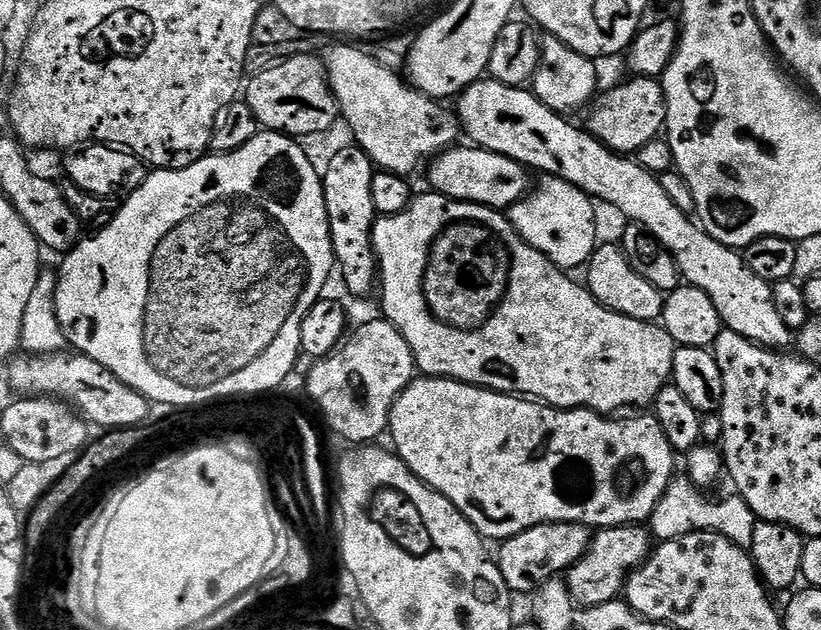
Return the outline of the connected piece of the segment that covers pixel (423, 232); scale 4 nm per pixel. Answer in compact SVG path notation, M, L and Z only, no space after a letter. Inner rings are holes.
M431 190L425 191L425 196L417 195L413 199L412 203L409 204L406 210L402 210L398 214L393 216L380 216L377 219L373 229L373 247L377 250L378 262L380 265L380 280L382 283L382 290L384 288L384 312L383 315L387 320L392 323L398 331L406 338L406 342L410 346L412 356L416 359L416 367L425 376L443 376L446 380L460 380L464 384L473 384L479 388L489 388L491 392L503 392L505 394L516 394L519 393L521 397L531 398L537 402L543 402L551 407L558 409L566 408L588 408L591 412L598 412L601 414L620 414L623 408L632 408L628 410L648 410L653 407L656 403L656 396L662 391L663 388L673 379L673 370L675 354L677 350L677 343L673 340L672 336L668 332L668 329L661 326L656 322L649 322L646 320L635 320L634 318L626 318L622 314L617 312L611 312L609 308L603 308L592 293L588 291L587 287L583 283L580 284L576 280L571 280L569 273L563 268L558 268L554 262L547 260L544 255L538 250L534 250L534 246L530 246L520 237L518 230L512 225L511 220L508 219L507 215L503 211L495 208L487 208L484 204L471 204L470 202L462 202L461 200L451 200L448 196L442 195L440 192L434 192ZM488 288L500 288L504 289L500 292L500 305L496 308L496 313L488 320Z

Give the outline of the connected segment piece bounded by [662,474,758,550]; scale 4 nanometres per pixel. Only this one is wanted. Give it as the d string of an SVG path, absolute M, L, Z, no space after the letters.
M677 475L666 490L662 501L662 513L664 512L664 540L676 540L691 532L718 532L727 540L733 540L739 548L751 549L754 530L758 523L758 517L750 510L750 506L744 500L733 498L724 500L721 504L715 504L707 500L705 493L697 488L687 475Z

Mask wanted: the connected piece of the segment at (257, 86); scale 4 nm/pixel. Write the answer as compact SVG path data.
M316 54L295 56L286 62L282 62L282 66L274 66L274 70L262 70L262 74L251 77L247 81L246 92L248 88L248 96L246 96L246 103L251 106L261 125L267 131L283 132L285 136L293 138L316 136L319 132L334 127L336 119L341 119L340 103L336 101L336 95L332 92L331 85L328 84L328 69L325 61L321 57L319 60L318 57L319 55Z

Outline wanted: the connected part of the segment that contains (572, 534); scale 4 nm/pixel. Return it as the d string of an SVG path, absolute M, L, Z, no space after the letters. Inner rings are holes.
M546 522L532 526L524 530L522 534L514 534L509 540L499 545L500 573L509 592L519 594L519 592L533 591L532 593L535 593L538 586L547 584L553 579L554 574L567 573L568 569L584 559L591 552L593 543L594 532L587 524Z

